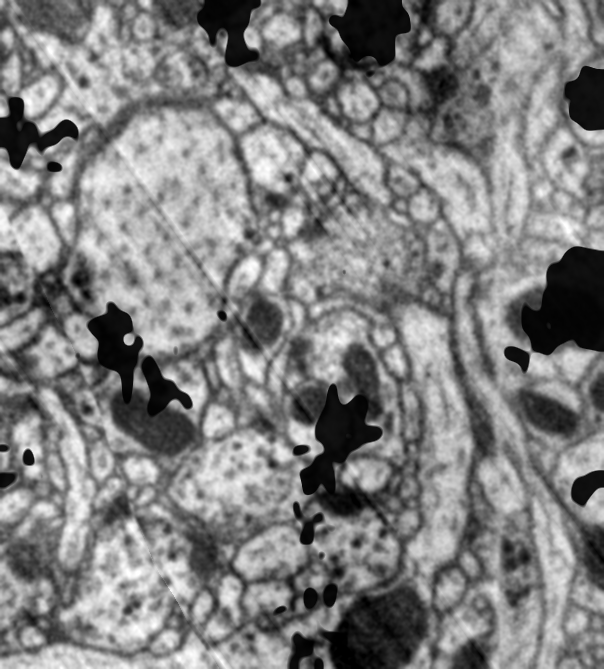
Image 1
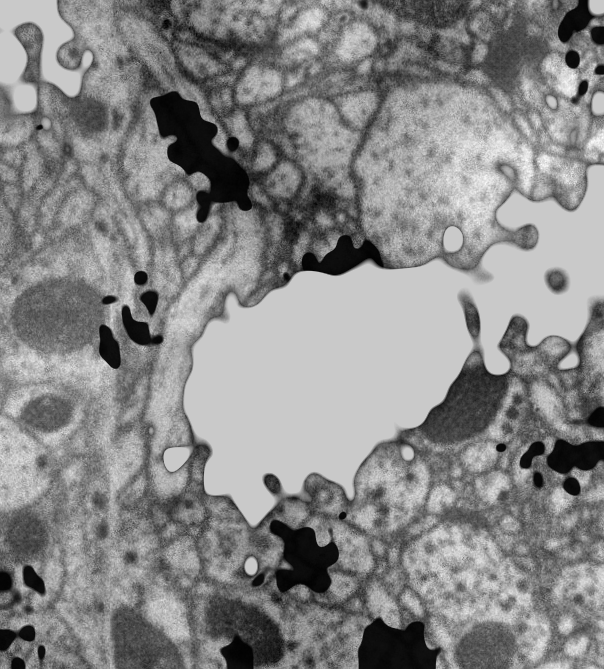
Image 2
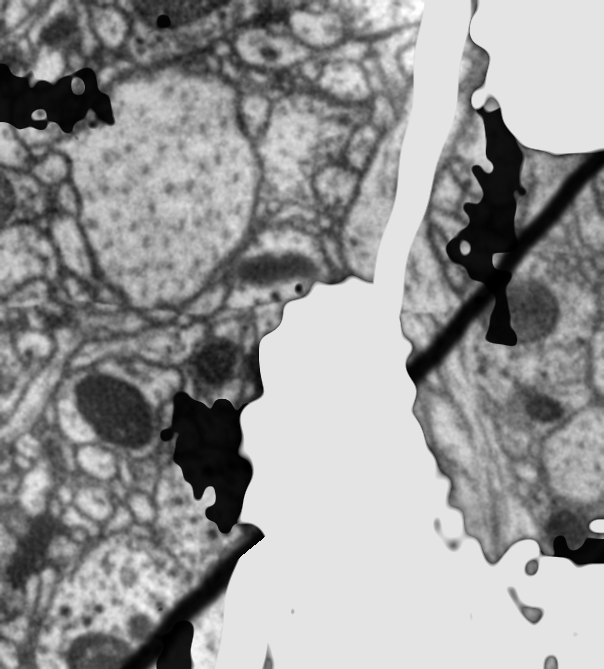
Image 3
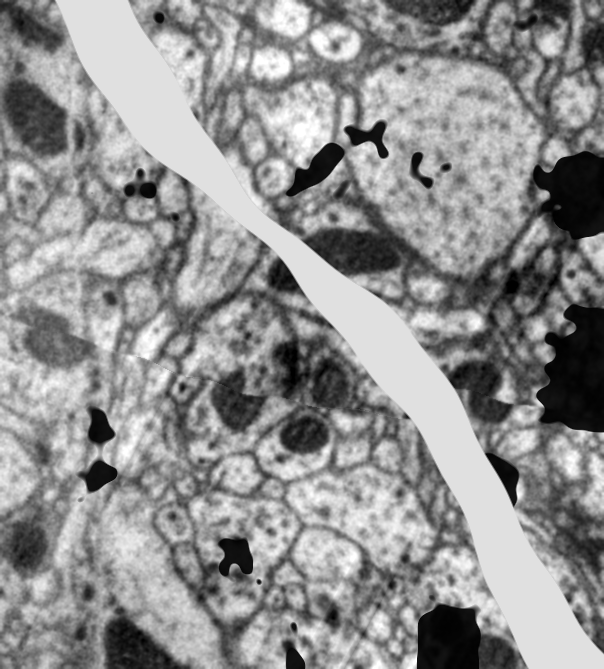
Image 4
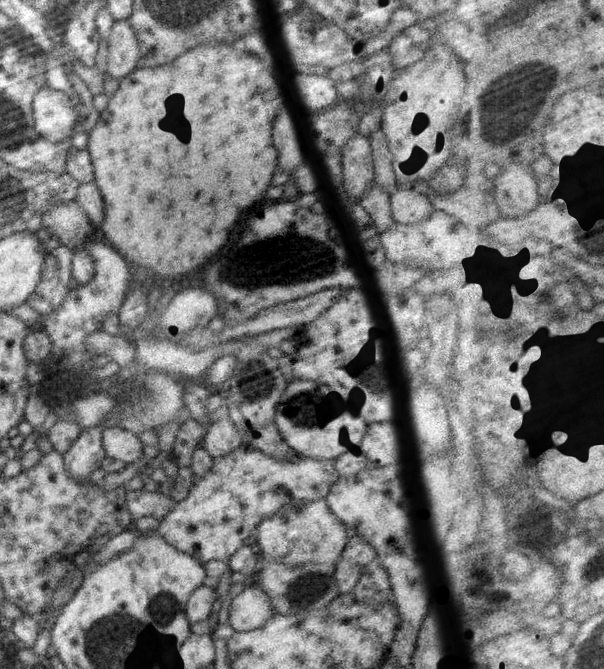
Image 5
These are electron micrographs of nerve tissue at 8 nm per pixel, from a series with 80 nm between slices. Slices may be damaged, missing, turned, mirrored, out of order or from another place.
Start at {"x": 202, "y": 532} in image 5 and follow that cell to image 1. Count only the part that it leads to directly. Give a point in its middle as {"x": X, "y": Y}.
{"x": 251, "y": 479}

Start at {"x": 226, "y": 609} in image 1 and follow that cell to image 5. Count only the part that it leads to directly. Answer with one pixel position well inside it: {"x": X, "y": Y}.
{"x": 248, "y": 610}

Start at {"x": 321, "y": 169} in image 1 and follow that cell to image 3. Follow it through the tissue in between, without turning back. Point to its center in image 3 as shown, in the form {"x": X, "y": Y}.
{"x": 334, "y": 185}

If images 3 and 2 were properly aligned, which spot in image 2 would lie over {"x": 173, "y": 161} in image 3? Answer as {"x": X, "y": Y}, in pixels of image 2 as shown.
{"x": 435, "y": 161}

